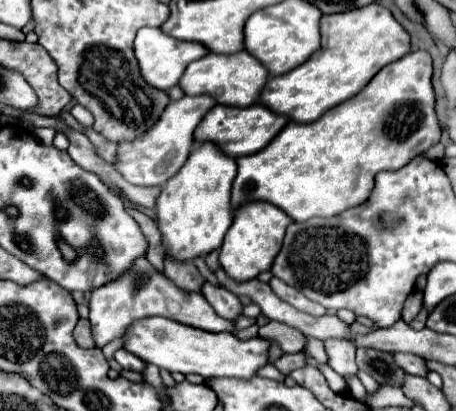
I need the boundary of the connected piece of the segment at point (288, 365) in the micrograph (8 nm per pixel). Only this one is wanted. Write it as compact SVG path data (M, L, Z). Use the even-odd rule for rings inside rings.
M296 353L296 355L282 355L280 359L276 359L276 361L274 361L274 365L276 365L284 375L288 375L288 373L292 373L294 369L304 367L304 365L306 365L306 357L304 357L304 353Z

